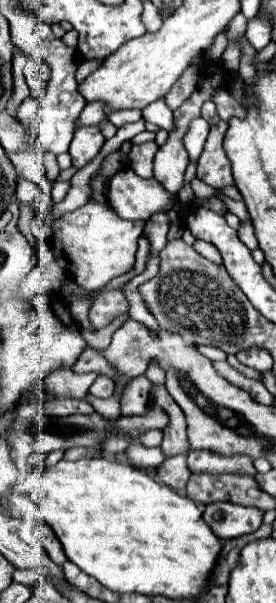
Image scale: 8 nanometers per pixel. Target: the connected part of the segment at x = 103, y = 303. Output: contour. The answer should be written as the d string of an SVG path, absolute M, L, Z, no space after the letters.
M111 290L111 292L103 292L95 298L91 310L89 310L89 320L93 324L95 330L105 328L113 318L117 318L119 314L127 312L129 304L123 298L121 290Z

